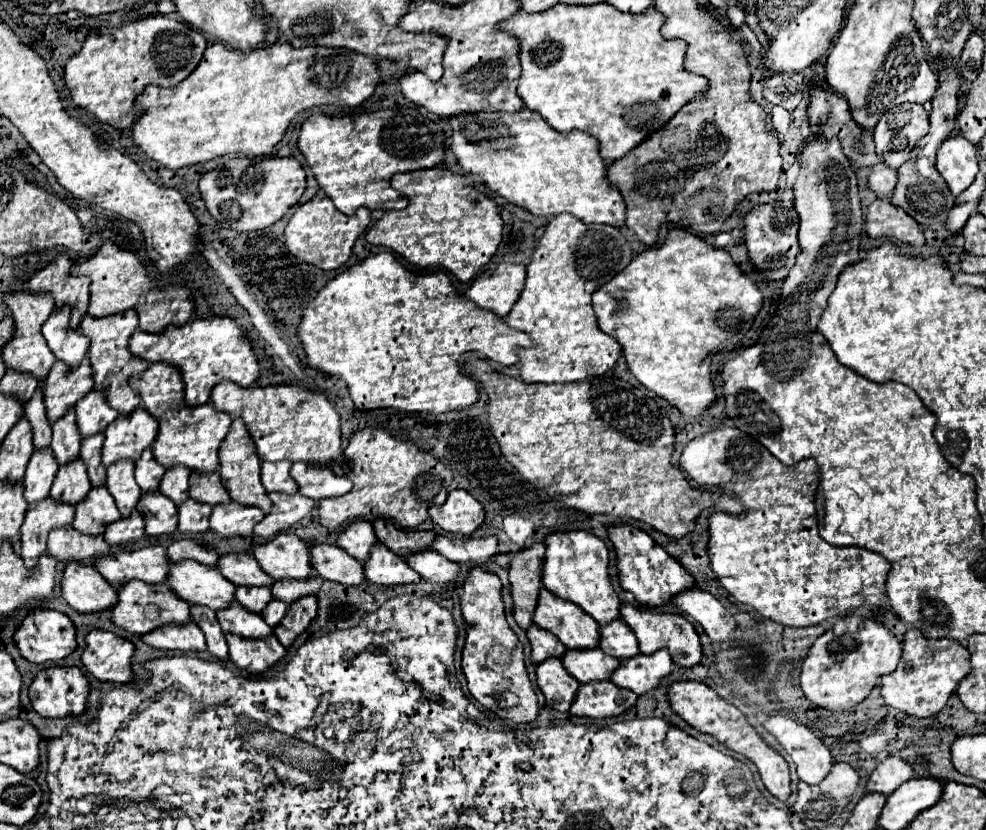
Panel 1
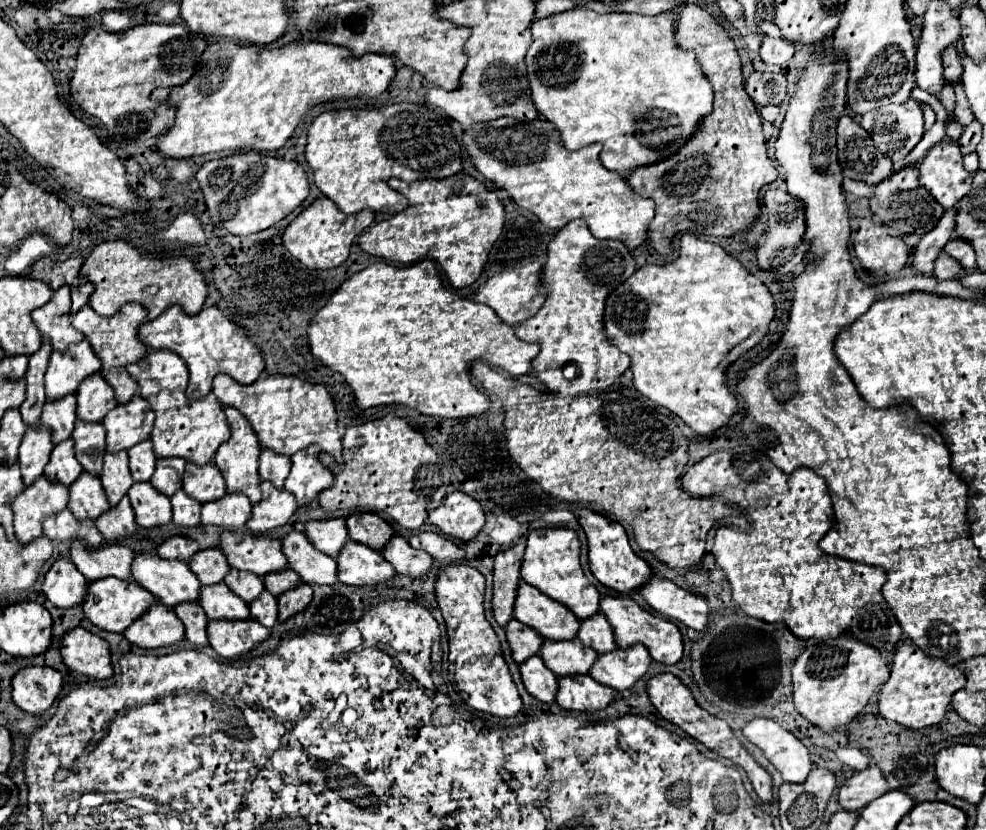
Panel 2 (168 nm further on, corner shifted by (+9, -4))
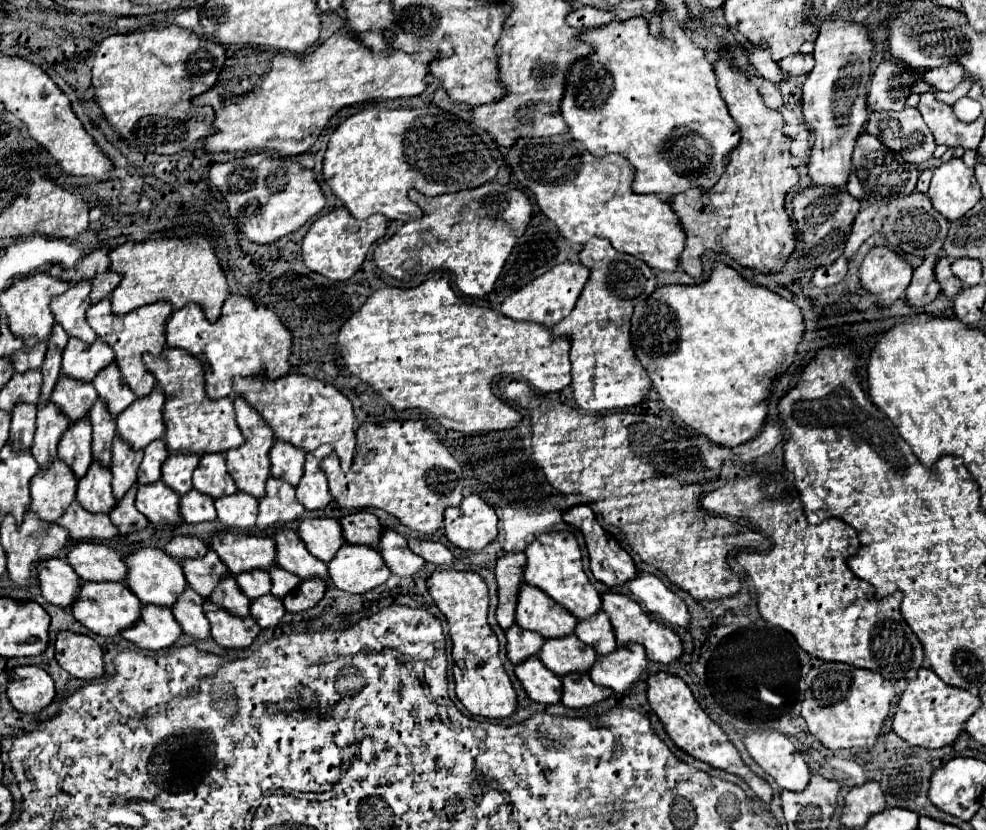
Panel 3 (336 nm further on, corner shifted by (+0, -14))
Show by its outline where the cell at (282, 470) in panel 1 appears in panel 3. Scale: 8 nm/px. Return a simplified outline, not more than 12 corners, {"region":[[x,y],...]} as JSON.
{"region":[[288,443],[270,449],[272,477],[296,487],[304,473],[304,453]]}

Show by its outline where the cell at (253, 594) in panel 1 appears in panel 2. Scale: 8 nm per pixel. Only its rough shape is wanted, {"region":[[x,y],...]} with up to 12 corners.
{"region":[[231,569],[225,583],[245,603],[265,589],[261,577]]}

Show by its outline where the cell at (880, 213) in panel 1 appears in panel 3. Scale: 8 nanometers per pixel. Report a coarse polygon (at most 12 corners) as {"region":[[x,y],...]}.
{"region":[[888,247],[860,265],[866,291],[890,305],[904,297],[912,267]]}

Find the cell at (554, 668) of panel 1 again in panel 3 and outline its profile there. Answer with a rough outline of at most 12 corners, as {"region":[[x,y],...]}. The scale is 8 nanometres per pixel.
{"region":[[538,657],[516,665],[516,677],[536,703],[554,705],[562,681]]}

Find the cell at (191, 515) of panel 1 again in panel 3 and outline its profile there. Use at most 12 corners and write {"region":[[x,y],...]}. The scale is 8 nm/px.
{"region":[[192,491],[180,499],[186,523],[214,521],[214,499]]}

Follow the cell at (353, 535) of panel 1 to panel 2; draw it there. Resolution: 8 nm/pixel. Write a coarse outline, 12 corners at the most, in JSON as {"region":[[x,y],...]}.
{"region":[[343,517],[311,519],[305,535],[315,549],[337,557],[349,539]]}

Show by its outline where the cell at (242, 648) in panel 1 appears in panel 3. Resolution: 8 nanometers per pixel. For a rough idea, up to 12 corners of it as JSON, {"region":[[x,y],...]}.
{"region":[[208,601],[212,639],[248,649],[262,631],[252,617],[234,619]]}

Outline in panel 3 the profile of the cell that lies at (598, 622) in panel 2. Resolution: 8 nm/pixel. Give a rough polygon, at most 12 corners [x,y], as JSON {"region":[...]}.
{"region":[[604,611],[580,621],[576,637],[598,655],[616,651],[616,637]]}

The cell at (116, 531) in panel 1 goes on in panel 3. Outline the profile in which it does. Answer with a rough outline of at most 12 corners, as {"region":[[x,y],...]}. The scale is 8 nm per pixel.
{"region":[[132,487],[110,511],[120,535],[140,531],[148,519],[136,509]]}

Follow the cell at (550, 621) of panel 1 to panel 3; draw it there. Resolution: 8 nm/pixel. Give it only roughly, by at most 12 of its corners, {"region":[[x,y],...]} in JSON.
{"region":[[520,585],[516,623],[544,639],[574,633],[578,619],[544,591]]}

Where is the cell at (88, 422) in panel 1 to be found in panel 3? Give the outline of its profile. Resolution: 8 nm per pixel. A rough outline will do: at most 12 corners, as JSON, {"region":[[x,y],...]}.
{"region":[[116,363],[92,385],[116,419],[136,399]]}

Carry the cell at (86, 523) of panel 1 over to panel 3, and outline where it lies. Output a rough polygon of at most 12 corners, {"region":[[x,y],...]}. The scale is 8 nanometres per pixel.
{"region":[[96,467],[78,481],[76,501],[92,513],[110,513],[116,499],[110,469]]}

